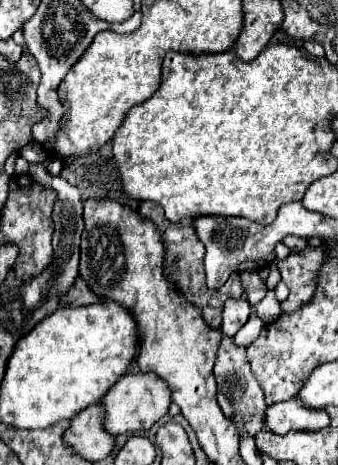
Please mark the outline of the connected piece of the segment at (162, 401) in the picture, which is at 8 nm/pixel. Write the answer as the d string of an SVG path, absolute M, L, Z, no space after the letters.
M127 372L109 388L109 392L105 394L105 398L99 400L99 404L105 410L105 420L103 420L105 432L109 432L113 436L129 434L129 432L145 432L159 418L163 418L167 414L167 408L171 404L169 386L151 372L147 372L147 374Z

